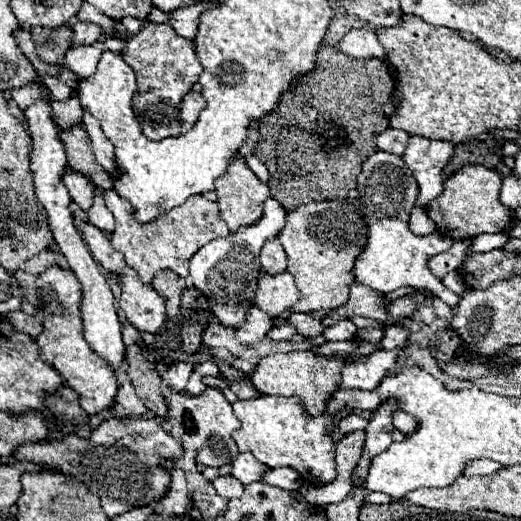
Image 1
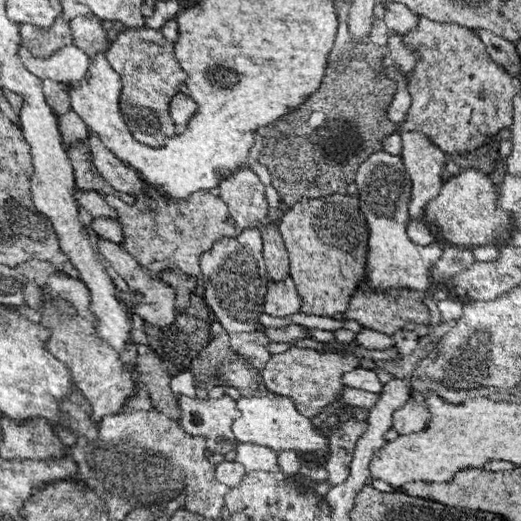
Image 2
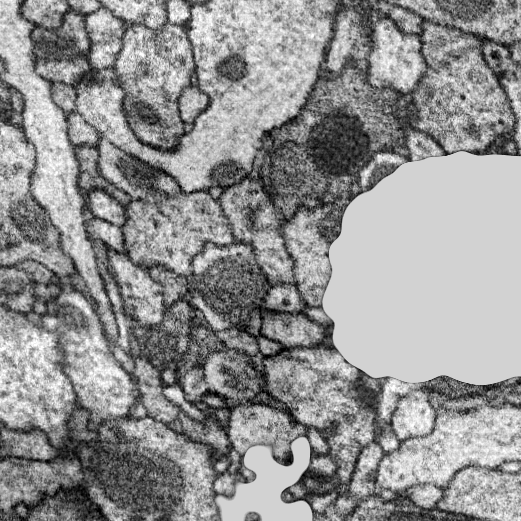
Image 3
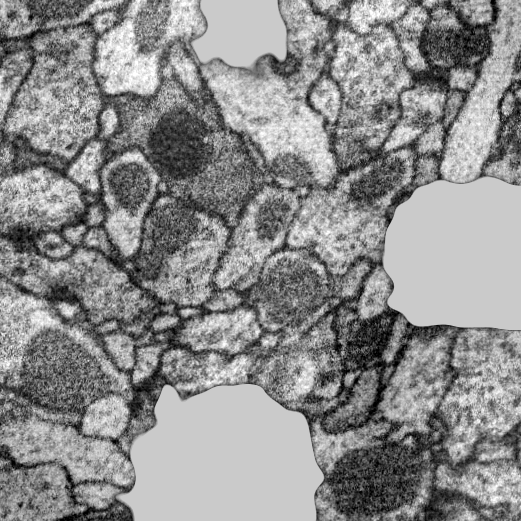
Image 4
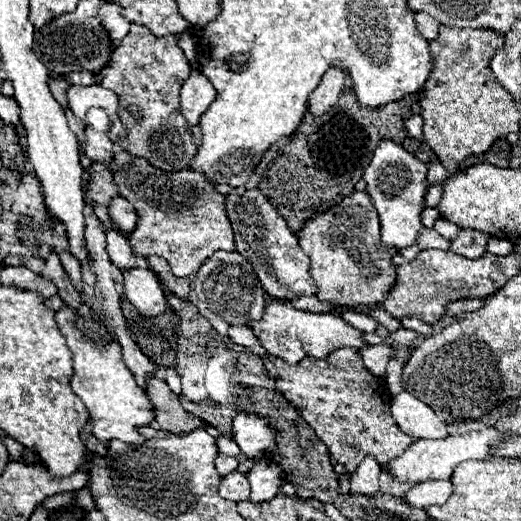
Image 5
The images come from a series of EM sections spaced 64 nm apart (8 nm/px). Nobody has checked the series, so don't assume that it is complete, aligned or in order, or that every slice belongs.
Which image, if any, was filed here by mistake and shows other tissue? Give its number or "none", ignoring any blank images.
none

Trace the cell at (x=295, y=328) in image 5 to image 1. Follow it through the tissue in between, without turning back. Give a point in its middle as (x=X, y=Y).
(x=285, y=333)

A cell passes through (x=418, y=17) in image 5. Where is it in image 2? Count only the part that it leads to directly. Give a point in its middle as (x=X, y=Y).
(x=398, y=18)

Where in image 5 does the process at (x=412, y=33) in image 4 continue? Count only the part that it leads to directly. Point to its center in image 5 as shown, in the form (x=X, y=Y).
(x=110, y=15)

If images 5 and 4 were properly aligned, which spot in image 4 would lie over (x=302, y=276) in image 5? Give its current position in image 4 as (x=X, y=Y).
(x=218, y=276)

